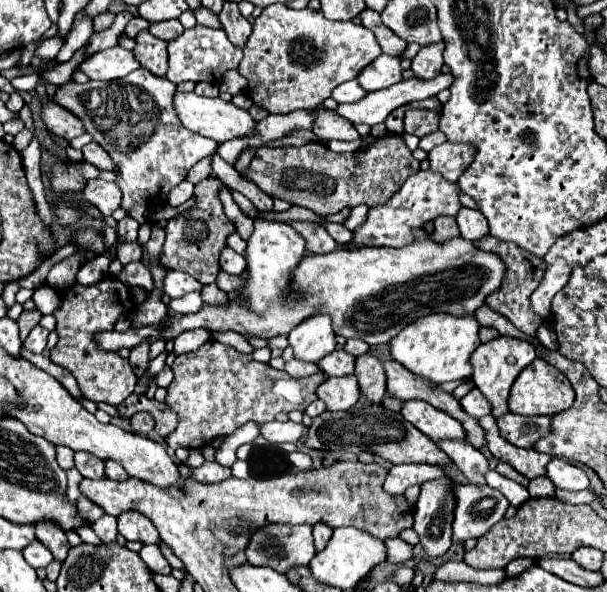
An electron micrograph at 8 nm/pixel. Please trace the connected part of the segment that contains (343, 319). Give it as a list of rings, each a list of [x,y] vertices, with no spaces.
[[[424,228],[412,230],[414,242],[402,248],[358,248],[358,250],[338,250],[330,254],[308,254],[292,274],[292,286],[296,294],[286,304],[274,304],[264,314],[250,312],[240,300],[230,298],[230,306],[208,306],[204,304],[200,312],[186,314],[182,318],[164,318],[160,326],[148,326],[128,332],[100,332],[96,340],[104,350],[134,348],[144,340],[156,340],[162,336],[174,340],[184,330],[206,328],[214,330],[234,330],[242,336],[270,338],[276,334],[288,334],[302,318],[314,314],[330,314],[334,332],[344,338],[360,338],[370,346],[390,342],[404,326],[418,320],[420,316],[446,312],[454,316],[470,316],[486,298],[500,290],[506,276],[504,260],[498,254],[484,252],[474,246],[474,242],[456,236],[446,242],[436,242],[432,234]]]

